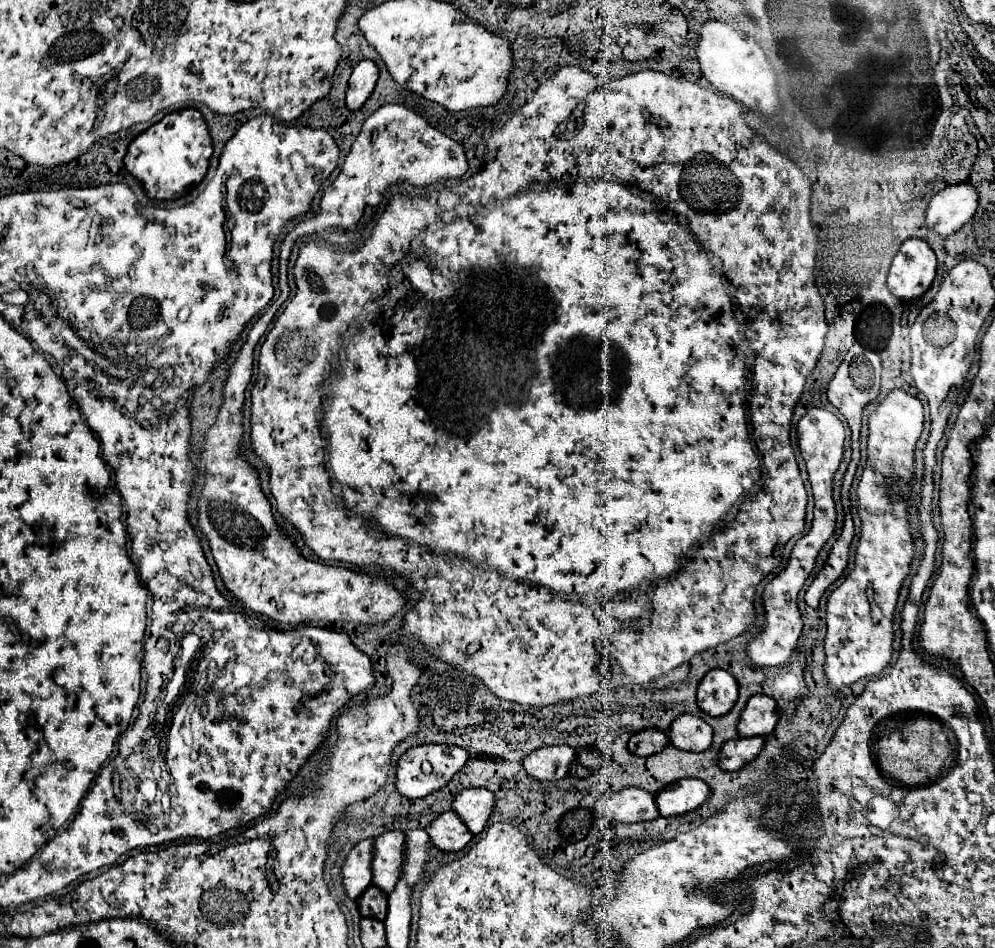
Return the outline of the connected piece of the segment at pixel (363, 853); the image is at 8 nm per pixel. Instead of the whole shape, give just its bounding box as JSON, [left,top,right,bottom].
[341,840,373,898]

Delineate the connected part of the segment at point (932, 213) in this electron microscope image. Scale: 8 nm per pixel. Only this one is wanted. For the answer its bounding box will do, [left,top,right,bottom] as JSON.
[925,182,979,236]

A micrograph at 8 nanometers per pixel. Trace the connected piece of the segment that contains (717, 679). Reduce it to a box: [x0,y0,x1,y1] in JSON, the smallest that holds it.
[697,670,737,716]

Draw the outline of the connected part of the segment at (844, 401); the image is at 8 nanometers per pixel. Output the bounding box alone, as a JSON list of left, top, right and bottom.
[827,342,881,430]

